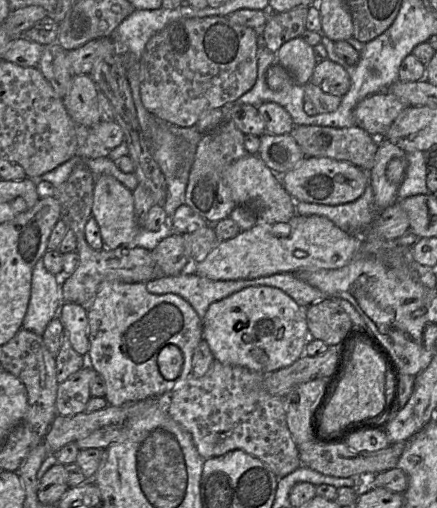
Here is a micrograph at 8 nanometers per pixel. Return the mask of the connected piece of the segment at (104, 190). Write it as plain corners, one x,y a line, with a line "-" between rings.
100,175
95,179
92,216
99,225
104,248
114,250
125,247
142,247
149,251
156,245
155,235
145,231
136,220
132,191
111,175

